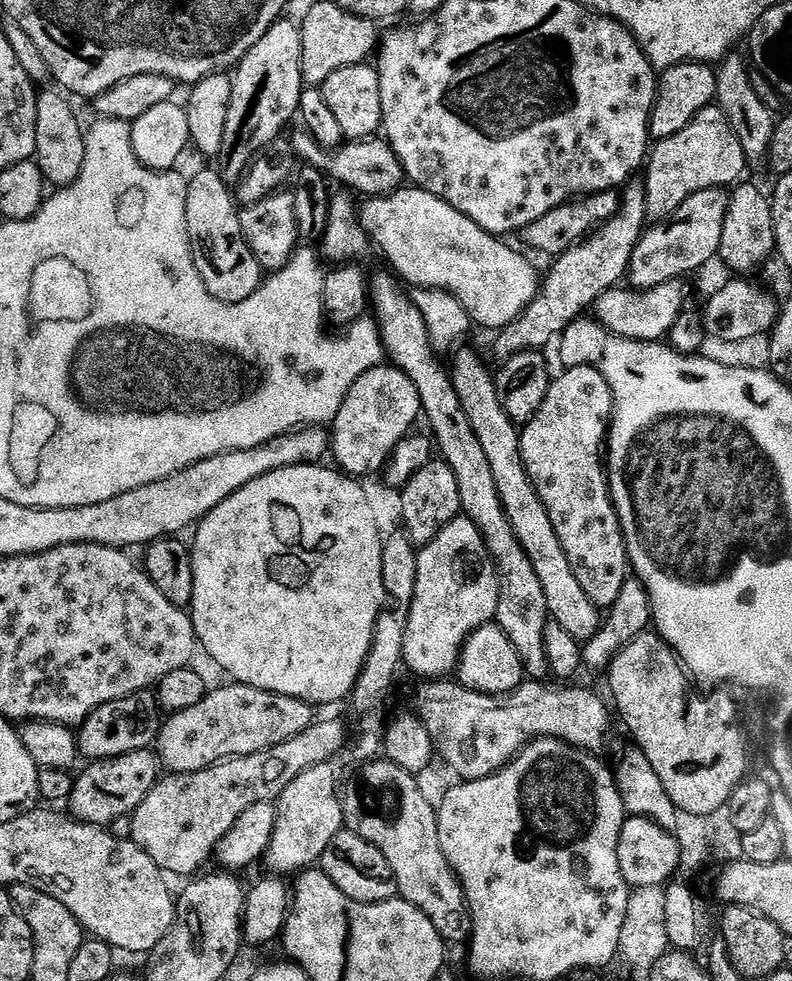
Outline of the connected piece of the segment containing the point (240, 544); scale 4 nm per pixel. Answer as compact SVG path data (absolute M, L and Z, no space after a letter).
M319 463L314 464L291 464L289 468L279 468L273 472L267 472L262 478L258 478L254 482L250 482L246 486L242 486L236 492L232 493L230 498L226 498L216 507L215 510L208 513L203 520L200 521L198 527L195 529L196 541L190 544L190 559L192 561L192 603L190 605L190 615L192 617L192 625L196 631L196 639L199 647L208 651L208 656L221 668L224 672L229 672L231 679L238 684L249 684L258 690L266 690L274 694L286 694L293 696L299 700L307 700L313 706L319 704L328 704L331 700L340 700L352 692L356 679L359 678L360 670L367 658L368 651L371 650L372 634L375 630L376 616L382 611L382 605L385 603L386 595L383 586L383 550L384 544L379 530L376 528L376 514L372 507L366 502L366 496L363 494L363 486L359 479L353 478L335 467L320 468Z

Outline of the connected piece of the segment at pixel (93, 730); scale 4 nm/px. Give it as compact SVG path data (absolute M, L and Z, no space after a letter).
M152 690L135 692L121 700L98 706L94 714L87 716L78 728L78 752L89 761L109 760L122 754L152 748L160 739L162 707L157 693Z

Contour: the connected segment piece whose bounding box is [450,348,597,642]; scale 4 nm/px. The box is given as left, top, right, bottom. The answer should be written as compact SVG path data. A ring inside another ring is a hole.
M464 348L453 358L450 375L458 402L462 402L462 410L466 418L470 418L470 426L474 426L474 434L478 434L478 442L482 444L482 451L490 462L490 470L494 472L494 486L498 486L506 518L510 518L510 526L514 526L514 534L522 550L526 550L534 566L534 574L538 574L538 582L542 582L542 594L546 596L551 623L566 630L575 640L587 642L595 634L592 629L592 611L597 608L596 603L588 597L586 590L582 590L578 578L574 578L566 550L562 550L562 542L558 542L558 534L554 534L550 514L546 514L546 506L532 485L522 462L518 425L508 417L506 410L502 410L493 373L488 373L483 358L474 349Z

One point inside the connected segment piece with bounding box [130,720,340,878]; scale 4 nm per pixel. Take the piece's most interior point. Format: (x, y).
(181, 823)

